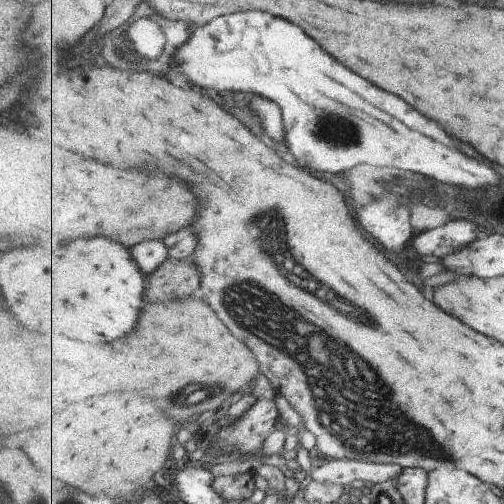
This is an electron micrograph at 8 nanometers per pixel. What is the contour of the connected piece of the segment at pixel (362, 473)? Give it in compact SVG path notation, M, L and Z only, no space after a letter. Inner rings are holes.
M326 459L316 465L310 481L332 482L338 486L368 485L397 480L403 474L401 465L369 463L355 459Z

